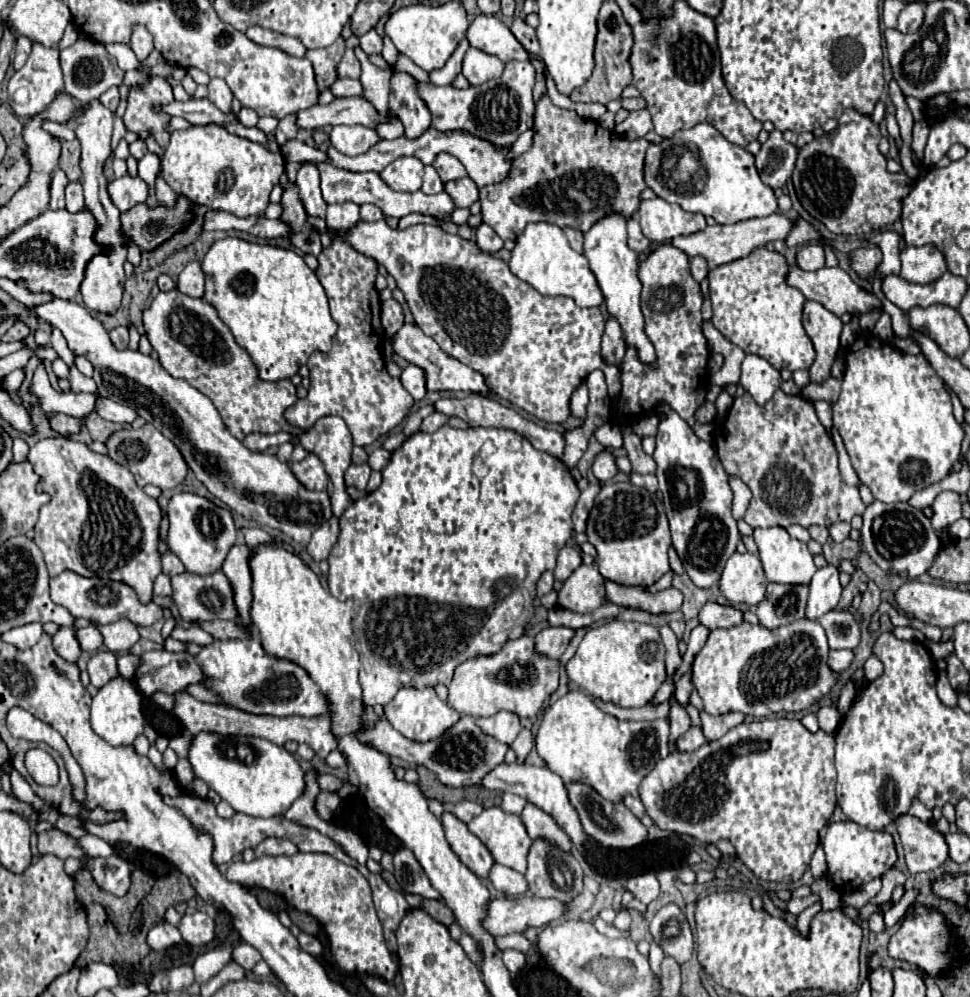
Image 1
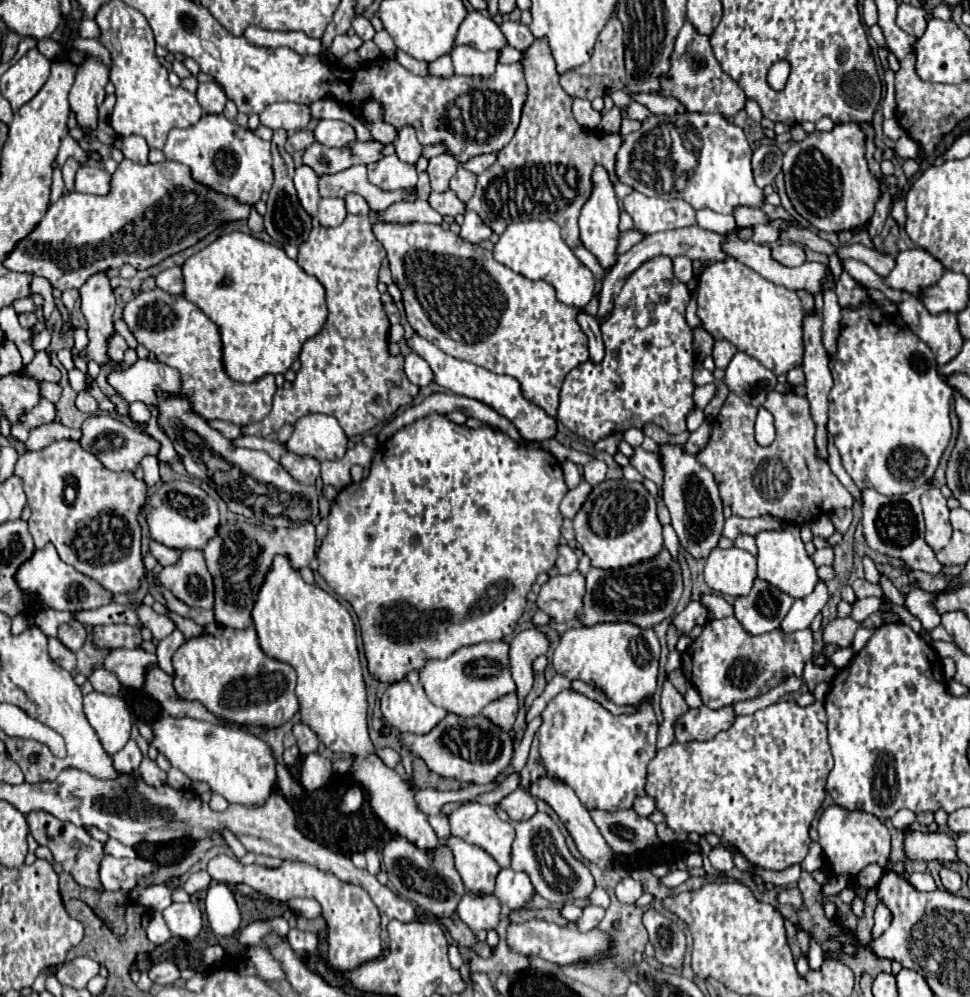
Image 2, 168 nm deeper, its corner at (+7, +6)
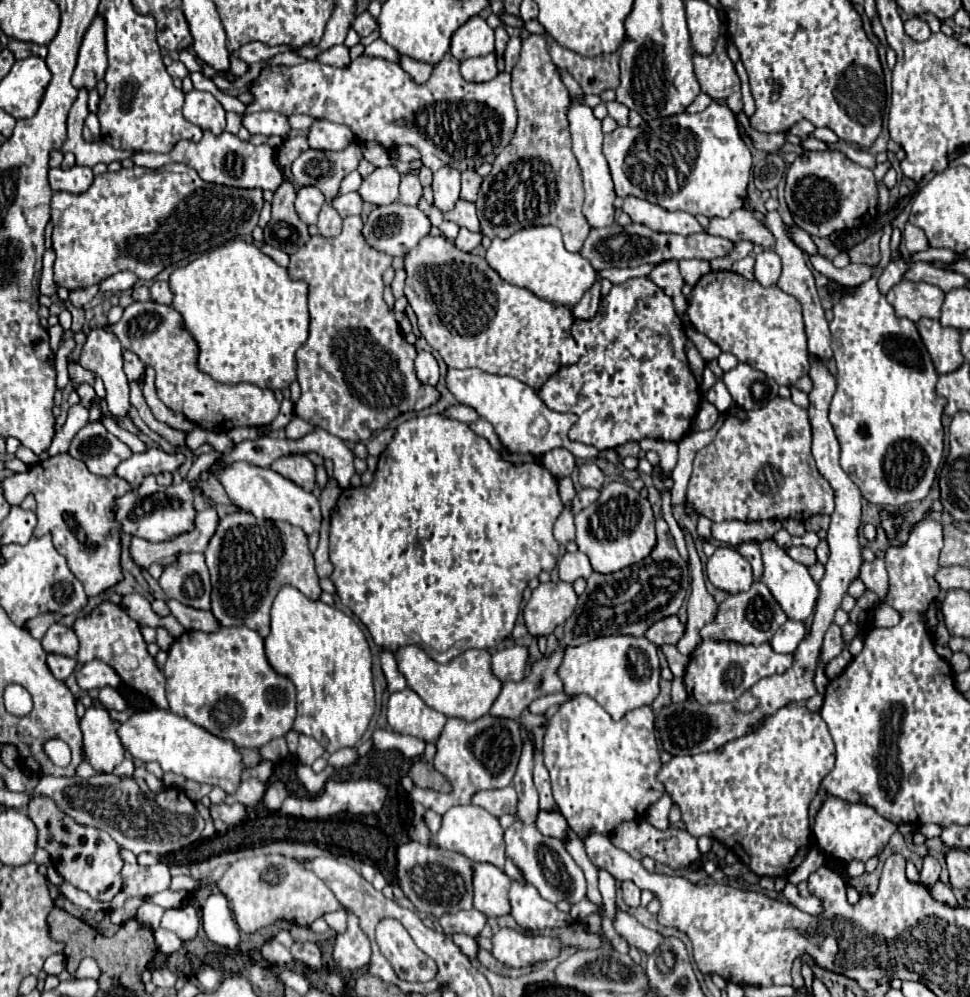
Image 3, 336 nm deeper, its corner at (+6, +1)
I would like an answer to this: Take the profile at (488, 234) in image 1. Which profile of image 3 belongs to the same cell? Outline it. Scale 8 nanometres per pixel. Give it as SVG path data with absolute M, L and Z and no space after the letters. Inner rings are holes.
M461 227L461 231L459 231L459 235L457 235L457 239L455 239L455 245L461 249L461 251L473 251L477 245L481 245L481 239L483 239L483 235L477 231L469 231L469 229L465 229L465 227Z

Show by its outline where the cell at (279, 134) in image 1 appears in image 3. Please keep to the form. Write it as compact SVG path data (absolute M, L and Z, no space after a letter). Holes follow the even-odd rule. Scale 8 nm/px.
M283 179L281 187L273 193L271 221L263 229L265 243L289 255L297 253L311 237L307 231L307 225L299 219L293 207L293 201L295 201L295 187L289 179Z

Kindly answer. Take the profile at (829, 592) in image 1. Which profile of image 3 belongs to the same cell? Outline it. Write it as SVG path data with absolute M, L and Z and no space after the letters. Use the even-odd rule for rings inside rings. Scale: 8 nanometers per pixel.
M789 619L785 625L779 627L775 637L771 639L771 647L777 653L793 653L799 647L801 639L805 639L805 635L807 635L805 623L797 623L797 621Z

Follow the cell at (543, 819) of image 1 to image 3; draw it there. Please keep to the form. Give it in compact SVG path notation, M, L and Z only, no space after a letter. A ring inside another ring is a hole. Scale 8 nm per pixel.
M505 787L505 789L493 789L493 791L479 791L473 795L473 805L483 807L495 817L501 815L517 815L517 791L515 787Z

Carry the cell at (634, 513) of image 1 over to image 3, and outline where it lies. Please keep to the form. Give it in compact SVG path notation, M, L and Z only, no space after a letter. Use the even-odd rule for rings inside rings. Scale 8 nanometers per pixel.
M621 481L605 485L599 499L575 515L575 529L575 543L579 545L579 551L589 557L591 567L597 573L615 573L635 565L645 559L657 543L649 499L641 497L629 483Z

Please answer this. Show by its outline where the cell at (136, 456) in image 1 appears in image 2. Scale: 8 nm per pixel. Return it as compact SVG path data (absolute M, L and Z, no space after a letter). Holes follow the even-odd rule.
M92 414L92 416L88 416L80 430L82 430L82 438L78 440L80 446L86 452L94 454L108 470L114 470L114 472L120 472L120 470L132 472L136 468L136 464L140 464L140 460L146 454L156 456L158 450L160 450L160 444L152 436L148 436L146 432L142 432L136 426L122 424L120 420L110 418L108 414Z

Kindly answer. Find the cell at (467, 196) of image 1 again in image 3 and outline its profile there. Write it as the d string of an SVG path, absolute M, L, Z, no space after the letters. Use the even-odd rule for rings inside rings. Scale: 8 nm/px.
M463 171L461 173L461 199L475 201L481 187L481 175L477 171Z

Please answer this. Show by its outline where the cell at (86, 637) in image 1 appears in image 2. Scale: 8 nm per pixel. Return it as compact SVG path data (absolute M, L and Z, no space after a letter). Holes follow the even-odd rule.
M80 622L60 624L60 628L58 628L58 640L72 652L78 652L84 646L86 638L88 638L88 632Z

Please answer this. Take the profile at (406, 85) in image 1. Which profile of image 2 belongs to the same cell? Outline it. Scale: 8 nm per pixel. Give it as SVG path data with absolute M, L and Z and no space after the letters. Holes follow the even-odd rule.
M406 126L404 130L398 132L396 140L394 140L394 146L396 146L396 156L406 162L406 164L416 164L420 154L422 154L422 146L420 142L416 140L416 134L410 126Z

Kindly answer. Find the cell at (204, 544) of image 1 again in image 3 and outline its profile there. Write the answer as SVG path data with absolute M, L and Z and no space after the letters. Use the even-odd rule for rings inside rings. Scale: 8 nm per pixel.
M149 475L137 491L131 491L117 499L117 521L123 525L125 533L131 533L135 537L147 539L147 541L169 541L177 535L183 535L185 531L193 531L197 509L193 507L193 491L187 481L181 481L179 485L161 487L155 483L155 477Z

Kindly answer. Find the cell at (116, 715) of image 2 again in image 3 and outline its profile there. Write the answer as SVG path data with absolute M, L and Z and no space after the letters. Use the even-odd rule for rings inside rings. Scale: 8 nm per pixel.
M103 705L89 707L81 719L85 761L103 773L111 773L125 759L125 747L117 735L119 725Z

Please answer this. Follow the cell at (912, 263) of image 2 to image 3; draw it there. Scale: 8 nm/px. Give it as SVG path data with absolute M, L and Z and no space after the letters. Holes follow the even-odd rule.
M903 279L895 287L891 287L885 297L897 311L897 317L917 321L921 317L939 319L945 293L931 283L911 283Z

